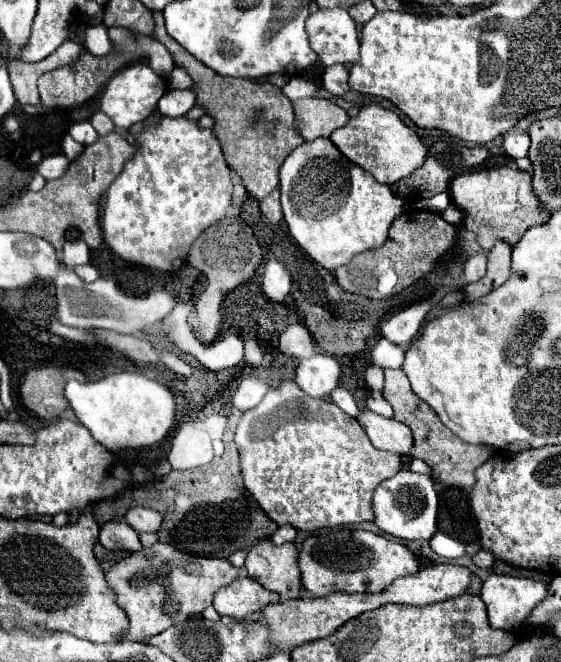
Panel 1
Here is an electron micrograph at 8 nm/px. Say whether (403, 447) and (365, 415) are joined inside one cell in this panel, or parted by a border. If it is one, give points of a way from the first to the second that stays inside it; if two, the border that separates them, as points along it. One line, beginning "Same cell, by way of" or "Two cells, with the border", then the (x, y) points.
Same cell, by way of (391, 430)

